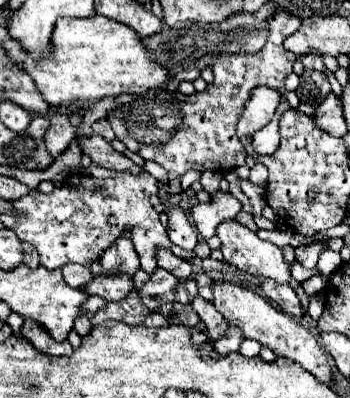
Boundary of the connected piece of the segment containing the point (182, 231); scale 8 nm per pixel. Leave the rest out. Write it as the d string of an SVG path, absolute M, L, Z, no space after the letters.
M164 203L164 209L170 219L170 223L168 223L170 241L182 249L192 251L198 243L198 233L194 229L194 225L188 221L184 209L178 205L170 205L170 203Z

